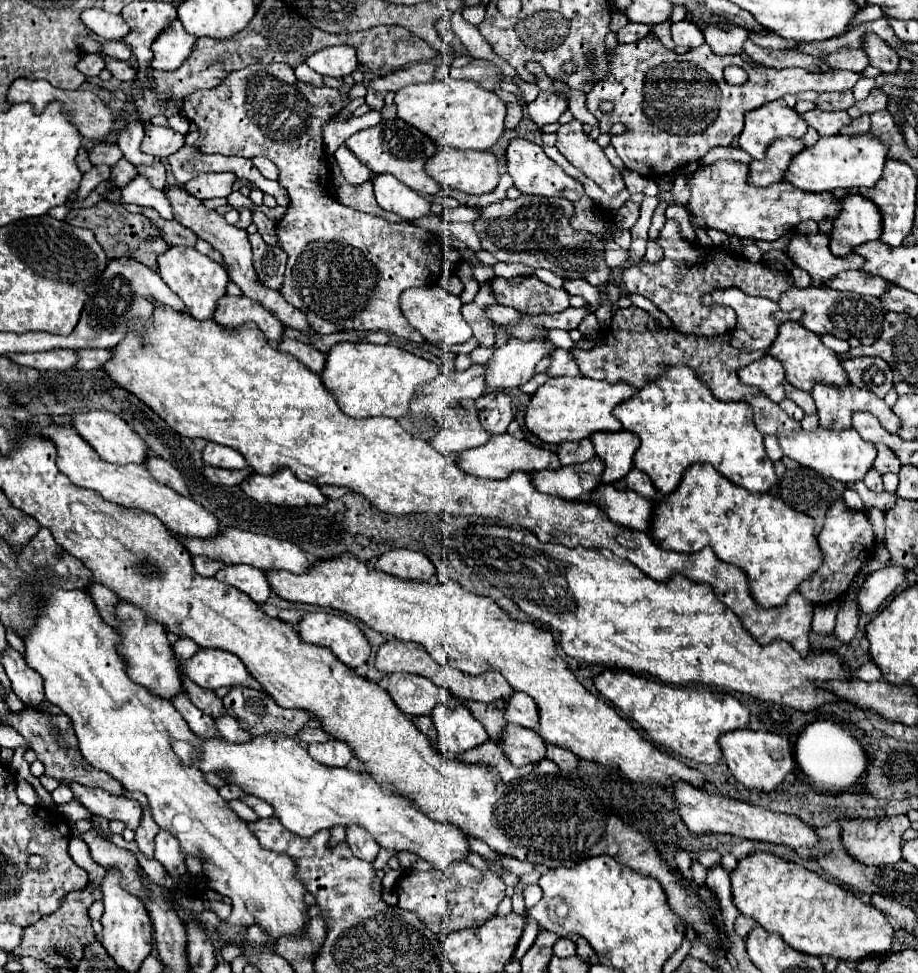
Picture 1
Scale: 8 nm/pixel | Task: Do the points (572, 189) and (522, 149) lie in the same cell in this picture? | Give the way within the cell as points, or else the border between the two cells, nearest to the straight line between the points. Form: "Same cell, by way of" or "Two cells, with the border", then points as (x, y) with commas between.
Same cell, by way of (571, 185), (544, 174)

